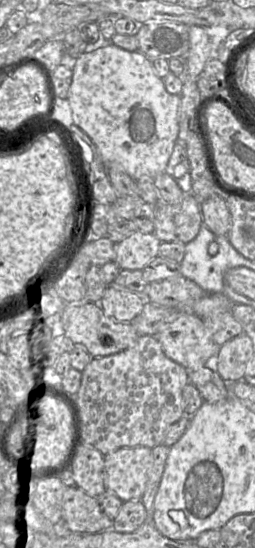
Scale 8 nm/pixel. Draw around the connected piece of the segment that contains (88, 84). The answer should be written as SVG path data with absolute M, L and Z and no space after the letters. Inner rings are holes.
M115 44L84 52L76 59L67 100L74 123L92 139L106 170L122 168L135 180L141 177L155 177L165 172L178 138L180 95L172 95L166 91L151 60L143 53L128 51Z

